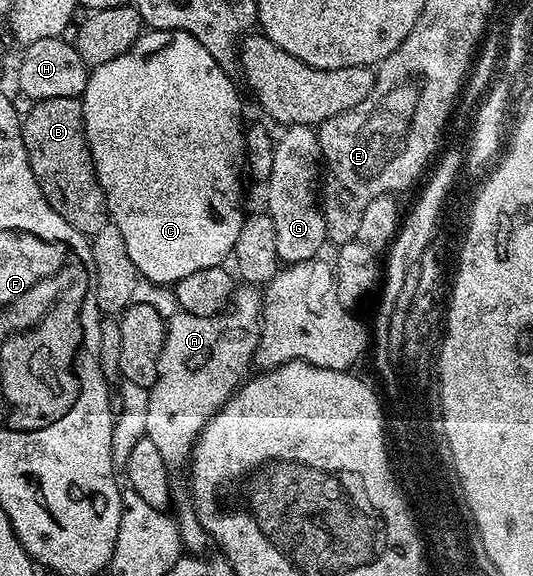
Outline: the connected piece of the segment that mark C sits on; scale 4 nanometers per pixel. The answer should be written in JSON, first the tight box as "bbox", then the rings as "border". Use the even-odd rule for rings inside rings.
{"bbox":[79,29,245,287],"border":[[[149,29],[149,30],[148,30],[148,31],[145,31],[145,32],[142,32],[142,34],[141,34],[141,38],[140,38],[140,39],[139,39],[139,40],[137,40],[137,41],[136,41],[136,42],[135,42],[135,44],[133,44],[133,45],[132,45],[132,46],[131,46],[131,47],[130,47],[130,48],[129,48],[129,49],[128,49],[128,50],[127,50],[127,51],[123,51],[123,55],[119,55],[119,59],[111,59],[111,63],[103,63],[103,64],[102,64],[102,65],[99,65],[99,66],[96,66],[96,68],[94,68],[94,69],[93,69],[93,70],[92,70],[92,72],[90,72],[90,75],[89,75],[89,78],[88,78],[88,79],[87,79],[87,87],[86,87],[86,88],[85,88],[85,91],[84,91],[84,93],[82,93],[82,94],[81,94],[81,96],[80,96],[80,98],[79,98],[79,100],[80,100],[80,103],[81,103],[81,106],[82,106],[82,107],[83,107],[83,123],[84,123],[84,124],[85,124],[85,134],[86,134],[86,135],[87,135],[87,143],[88,143],[88,144],[89,144],[89,150],[90,150],[90,151],[91,151],[91,159],[92,159],[92,160],[93,160],[93,162],[94,162],[94,163],[95,163],[95,171],[96,171],[96,172],[97,172],[97,178],[98,178],[98,179],[99,179],[99,183],[100,183],[100,184],[101,184],[101,186],[102,186],[102,187],[103,187],[103,191],[104,191],[104,192],[105,192],[105,198],[106,198],[106,199],[107,199],[107,207],[108,207],[108,208],[109,208],[109,219],[110,219],[110,222],[111,222],[111,223],[112,223],[112,225],[114,225],[114,227],[116,227],[116,228],[117,228],[117,230],[118,230],[118,231],[119,231],[119,235],[123,235],[123,243],[127,243],[127,255],[131,255],[131,263],[135,263],[135,267],[136,267],[136,268],[137,268],[137,271],[138,271],[138,274],[140,274],[140,276],[141,276],[141,277],[142,277],[142,278],[145,278],[145,279],[147,279],[147,280],[149,280],[149,281],[150,281],[150,282],[151,282],[151,283],[153,283],[153,284],[157,284],[157,285],[161,285],[161,286],[168,286],[168,287],[173,287],[173,286],[176,286],[176,283],[177,283],[177,281],[178,281],[178,280],[179,280],[179,279],[185,279],[185,278],[186,278],[186,277],[187,277],[187,275],[191,275],[191,274],[192,274],[192,272],[194,272],[194,271],[203,271],[203,270],[204,270],[204,269],[206,269],[206,268],[207,268],[207,267],[215,267],[215,266],[216,266],[216,265],[221,265],[221,264],[222,264],[222,262],[224,262],[224,260],[223,260],[223,259],[224,259],[224,257],[225,257],[225,260],[226,260],[226,258],[228,258],[228,257],[229,257],[229,256],[230,256],[230,254],[232,254],[232,251],[233,251],[233,248],[234,248],[234,247],[235,247],[235,239],[239,239],[239,227],[240,227],[240,226],[241,226],[241,223],[242,223],[242,220],[243,220],[243,212],[242,212],[242,213],[241,213],[241,173],[242,173],[242,177],[243,177],[243,170],[244,170],[244,169],[245,169],[245,134],[244,134],[244,132],[243,132],[243,124],[242,124],[242,125],[241,125],[241,97],[240,97],[240,95],[239,95],[239,94],[237,94],[237,89],[236,89],[236,87],[235,87],[235,86],[233,86],[233,80],[234,80],[234,78],[233,78],[233,77],[232,77],[232,76],[230,76],[230,74],[227,74],[227,73],[225,73],[225,72],[224,72],[224,71],[223,71],[223,67],[219,67],[219,63],[215,63],[215,59],[211,59],[211,55],[210,55],[210,53],[209,53],[209,52],[207,52],[207,47],[203,47],[203,43],[199,43],[199,39],[195,39],[195,38],[194,38],[194,37],[192,37],[192,36],[191,36],[191,35],[187,35],[187,31],[179,31],[179,30],[178,30],[178,29]]]}

